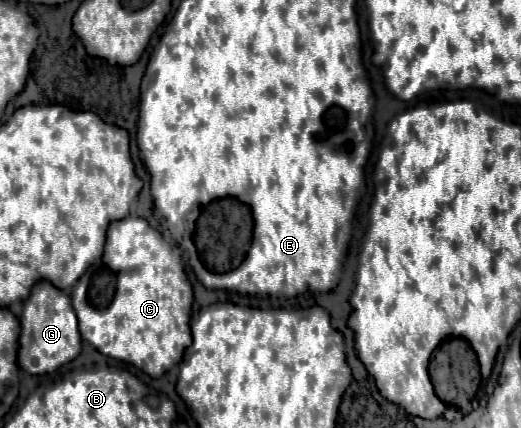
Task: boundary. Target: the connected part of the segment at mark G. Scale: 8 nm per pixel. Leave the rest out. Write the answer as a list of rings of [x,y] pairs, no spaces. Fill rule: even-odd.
[[[41,280],[33,286],[31,296],[23,304],[21,312],[21,334],[19,334],[19,352],[17,364],[29,374],[51,374],[59,366],[71,362],[81,352],[81,336],[77,330],[77,318],[71,306],[69,296],[63,290],[55,288],[51,282]]]

